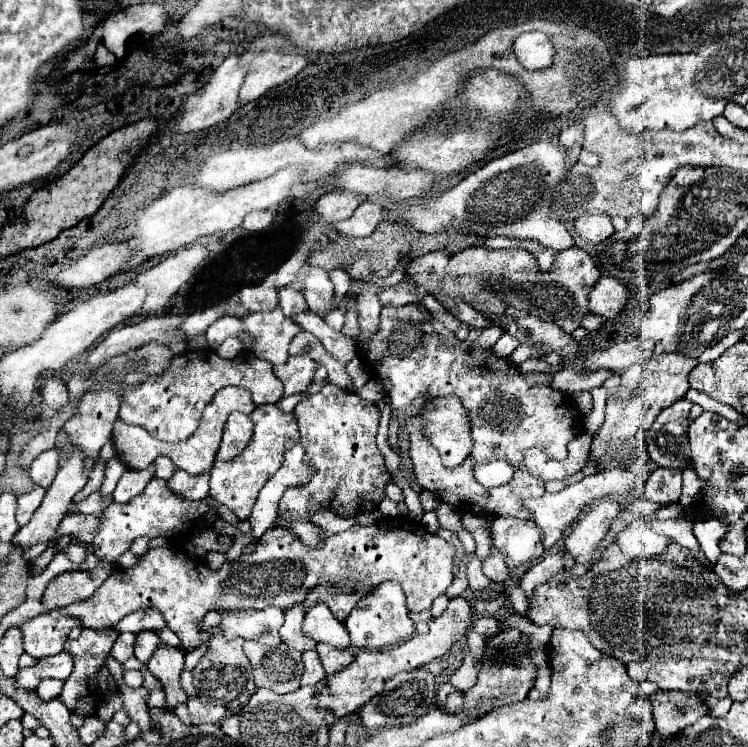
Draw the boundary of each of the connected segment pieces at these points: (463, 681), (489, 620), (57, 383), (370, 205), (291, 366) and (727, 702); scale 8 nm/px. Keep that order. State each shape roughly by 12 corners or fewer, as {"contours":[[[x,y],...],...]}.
{"contours":[[[467,655],[451,677],[451,685],[469,691],[477,683],[481,663]],[[495,617],[475,619],[473,629],[489,639],[501,631]],[[59,377],[43,385],[43,401],[61,411],[69,403],[67,385]],[[363,201],[333,227],[341,235],[369,237],[383,221],[381,205]],[[289,357],[275,367],[285,395],[305,393],[319,365],[309,357]],[[709,697],[711,715],[727,715],[731,699]]]}

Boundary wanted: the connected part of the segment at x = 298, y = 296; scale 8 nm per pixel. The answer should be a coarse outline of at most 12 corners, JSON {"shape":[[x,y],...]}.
{"shape":[[289,283],[279,291],[279,305],[287,317],[307,311],[303,289]]}

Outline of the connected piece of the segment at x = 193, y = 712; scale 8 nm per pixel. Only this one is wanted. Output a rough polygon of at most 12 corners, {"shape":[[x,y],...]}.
{"shape":[[189,697],[191,723],[219,723],[225,707]]}

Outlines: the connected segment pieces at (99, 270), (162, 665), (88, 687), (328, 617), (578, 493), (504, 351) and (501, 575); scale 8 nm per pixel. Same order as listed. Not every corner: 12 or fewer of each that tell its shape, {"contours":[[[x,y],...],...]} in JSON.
{"contours":[[[127,243],[91,249],[53,285],[91,287],[125,269]],[[159,647],[147,661],[163,681],[167,709],[187,701],[179,683],[185,651]],[[83,629],[65,651],[75,659],[59,699],[93,715],[101,691],[97,671],[119,637],[117,629]],[[325,603],[307,611],[303,633],[317,643],[349,647],[349,633]],[[599,473],[525,501],[551,549],[595,499],[615,493]],[[509,333],[493,345],[499,357],[509,357],[519,343]],[[493,551],[483,561],[485,575],[495,583],[509,579],[501,553]]]}

